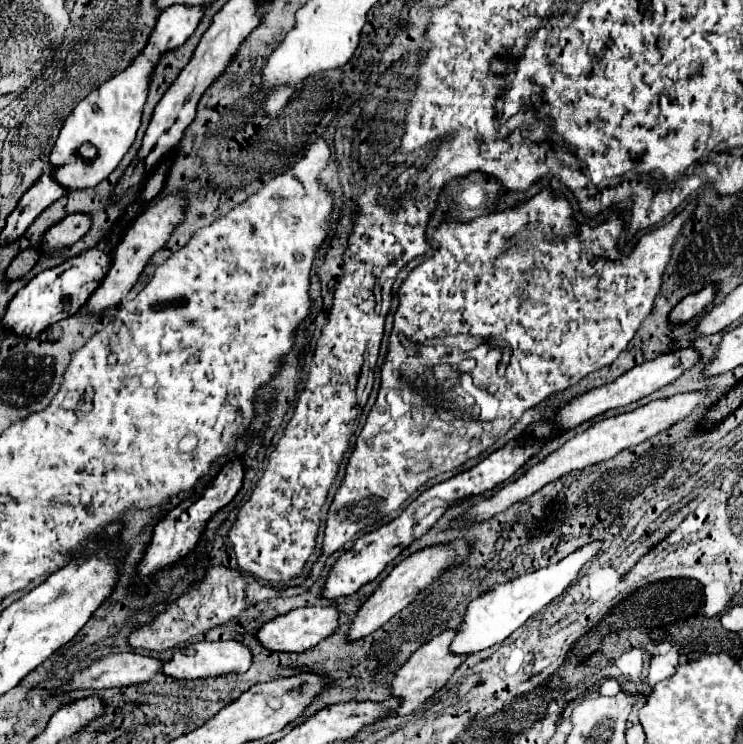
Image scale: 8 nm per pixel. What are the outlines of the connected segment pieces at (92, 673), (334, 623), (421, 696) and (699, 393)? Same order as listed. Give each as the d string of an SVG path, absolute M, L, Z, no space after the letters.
M114 654L104 656L82 672L76 672L68 686L60 690L82 690L82 688L114 688L150 682L158 672L162 672L164 662L142 654Z
M336 602L328 604L328 606L304 606L304 608L296 608L284 616L278 616L276 620L266 622L260 630L258 630L258 640L272 652L306 652L310 648L314 648L316 644L320 644L322 640L326 640L328 636L332 636L338 630L340 624L340 608Z
M446 630L440 636L432 638L430 642L426 642L424 646L420 646L414 652L414 660L408 660L400 672L396 672L396 678L392 682L392 696L400 696L404 702L398 708L396 714L410 714L414 712L420 704L424 704L432 694L436 694L438 690L442 690L446 686L446 682L452 678L454 670L466 662L464 656L450 652L450 644L454 640L454 636L458 634L458 630Z
M696 390L696 392L686 392L686 394L676 394L676 396L670 396L670 398L662 398L662 400L652 400L636 410L630 410L630 412L622 412L622 414L616 414L612 418L604 418L600 422L596 422L594 426L590 426L586 432L582 434L576 434L574 438L570 438L560 450L556 450L554 454L550 454L544 462L532 466L526 474L522 474L516 482L512 484L506 484L498 494L494 494L492 498L488 500L482 500L478 502L476 506L472 506L468 510L468 516L470 520L486 520L502 510L506 510L508 506L512 506L514 502L518 500L524 500L528 496L532 496L536 490L540 490L544 484L572 472L572 470L582 470L582 468L588 468L596 462L602 462L602 460L608 460L608 458L614 458L618 452L622 452L624 448L630 448L630 446L636 446L644 440L648 440L650 436L658 434L658 432L664 432L668 430L670 426L674 426L676 422L684 420L688 414L692 414L706 398L710 396L710 390Z

